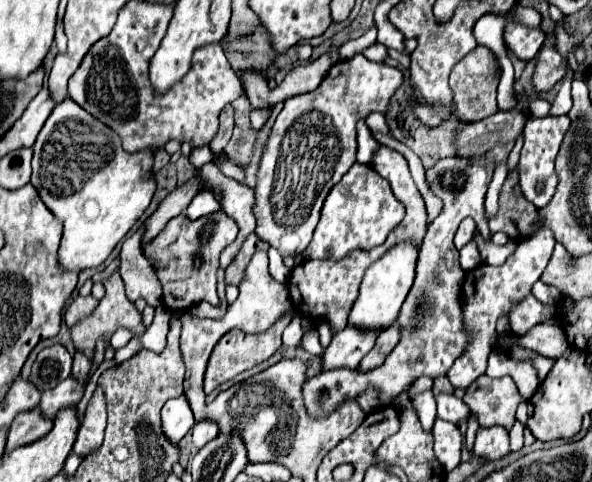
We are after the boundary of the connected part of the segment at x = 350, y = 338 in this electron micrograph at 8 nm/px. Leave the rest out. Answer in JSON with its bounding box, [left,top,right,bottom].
[320,326,378,372]

